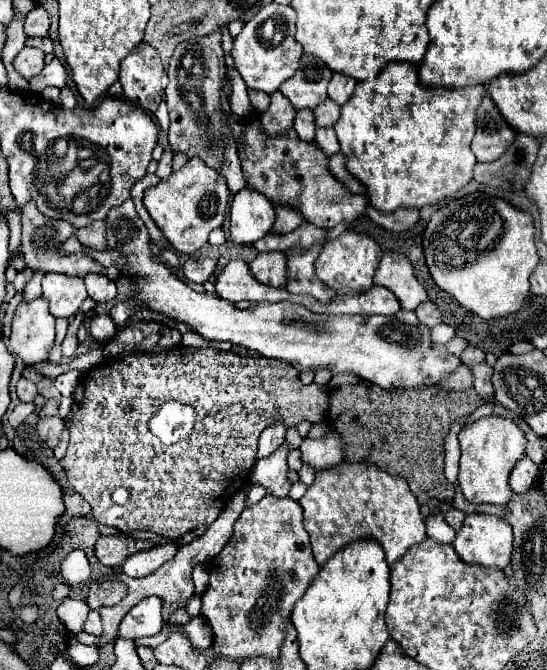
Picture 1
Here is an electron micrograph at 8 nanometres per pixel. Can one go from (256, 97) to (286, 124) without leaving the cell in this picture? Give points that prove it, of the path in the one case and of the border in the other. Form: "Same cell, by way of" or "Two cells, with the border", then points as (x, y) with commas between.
Two cells, with the border (258, 115), (263, 114), (263, 112), (266, 112), (267, 108), (269, 108), (271, 103), (270, 95)

